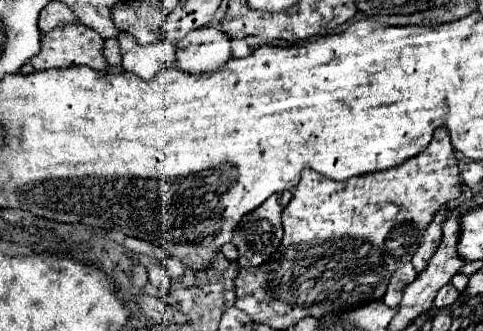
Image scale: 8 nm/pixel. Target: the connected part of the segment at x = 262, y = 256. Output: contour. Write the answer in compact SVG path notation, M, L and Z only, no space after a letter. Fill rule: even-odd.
M291 191L275 193L239 221L233 231L231 243L239 251L241 269L249 269L251 265L267 261L273 255L275 247L279 247L279 239L283 237L281 211L289 203L289 199Z

